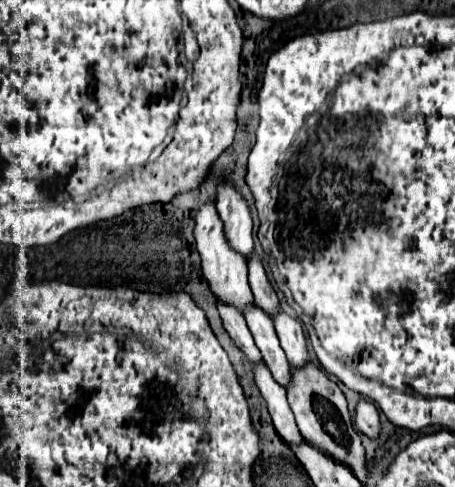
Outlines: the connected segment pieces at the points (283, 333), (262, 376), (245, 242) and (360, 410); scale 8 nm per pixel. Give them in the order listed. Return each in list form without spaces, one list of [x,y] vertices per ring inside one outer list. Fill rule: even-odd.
[[[286,313],[276,315],[274,327],[280,339],[280,345],[288,357],[288,363],[292,369],[302,369],[310,363],[310,355],[306,349],[306,337],[302,331],[302,323],[294,317],[288,317]]]
[[[266,365],[264,367],[254,367],[254,379],[256,379],[256,385],[262,391],[262,397],[268,403],[268,411],[270,411],[272,423],[274,423],[276,431],[280,433],[280,437],[288,445],[300,445],[304,441],[304,437],[300,435],[300,431],[296,427],[296,421],[294,421],[294,415],[290,411],[284,387],[280,387],[272,379],[272,375],[270,375]]]
[[[224,181],[218,191],[218,203],[216,211],[224,225],[224,237],[228,245],[240,253],[246,261],[254,253],[254,241],[252,241],[252,217],[246,201],[240,197],[240,193]]]
[[[360,401],[356,405],[356,427],[368,435],[370,439],[376,439],[380,435],[380,419],[378,419],[378,411],[370,401]]]

